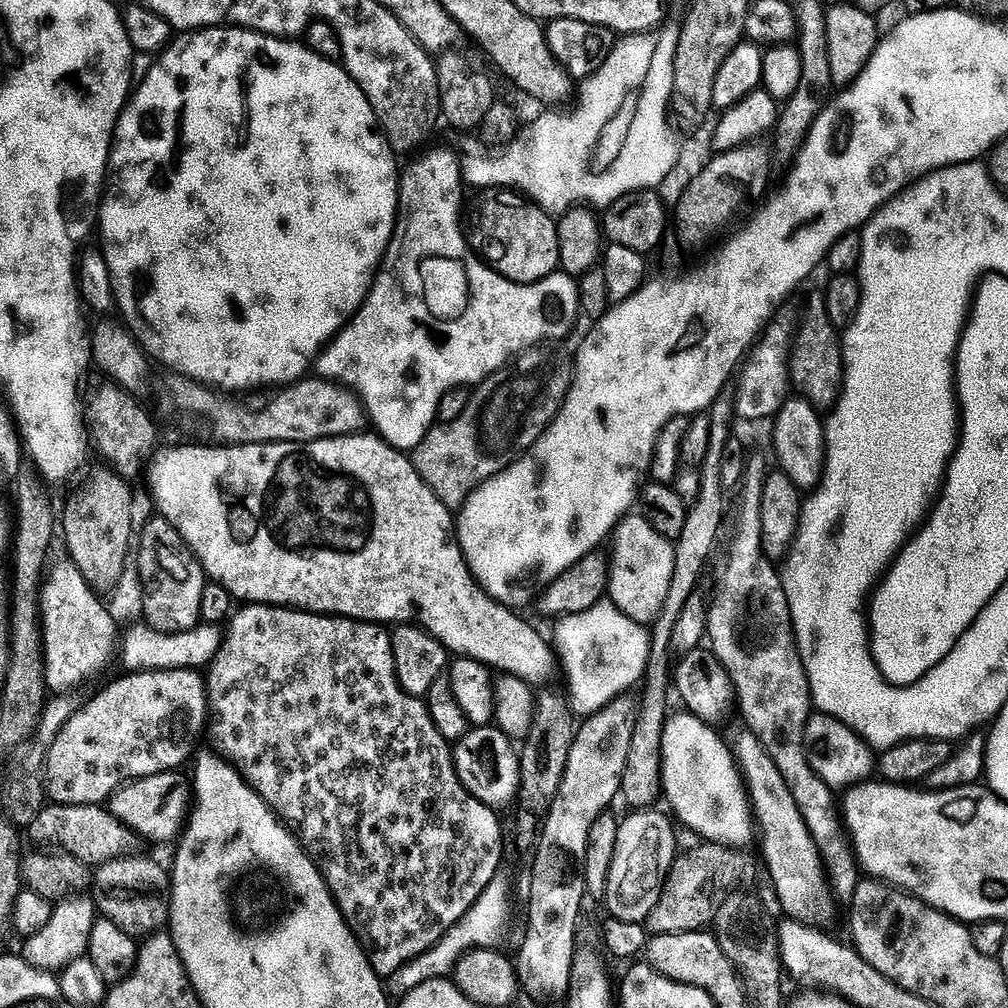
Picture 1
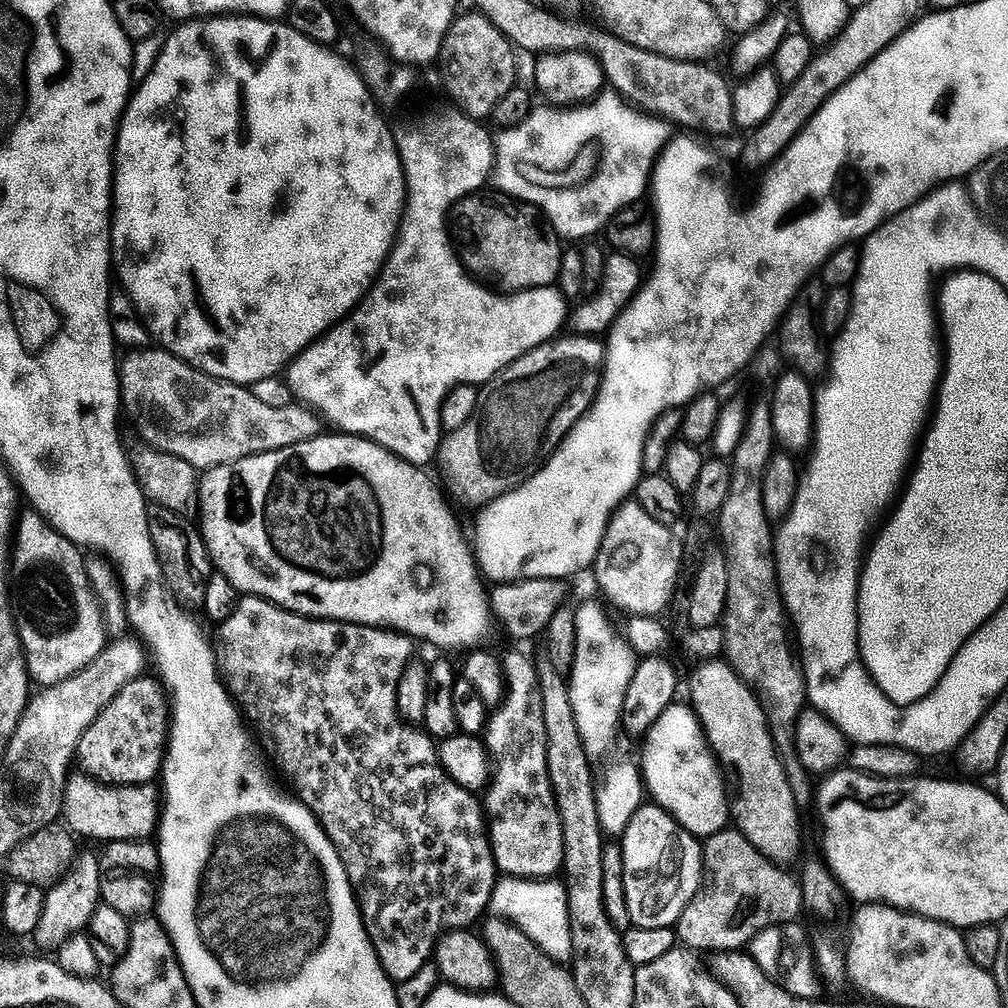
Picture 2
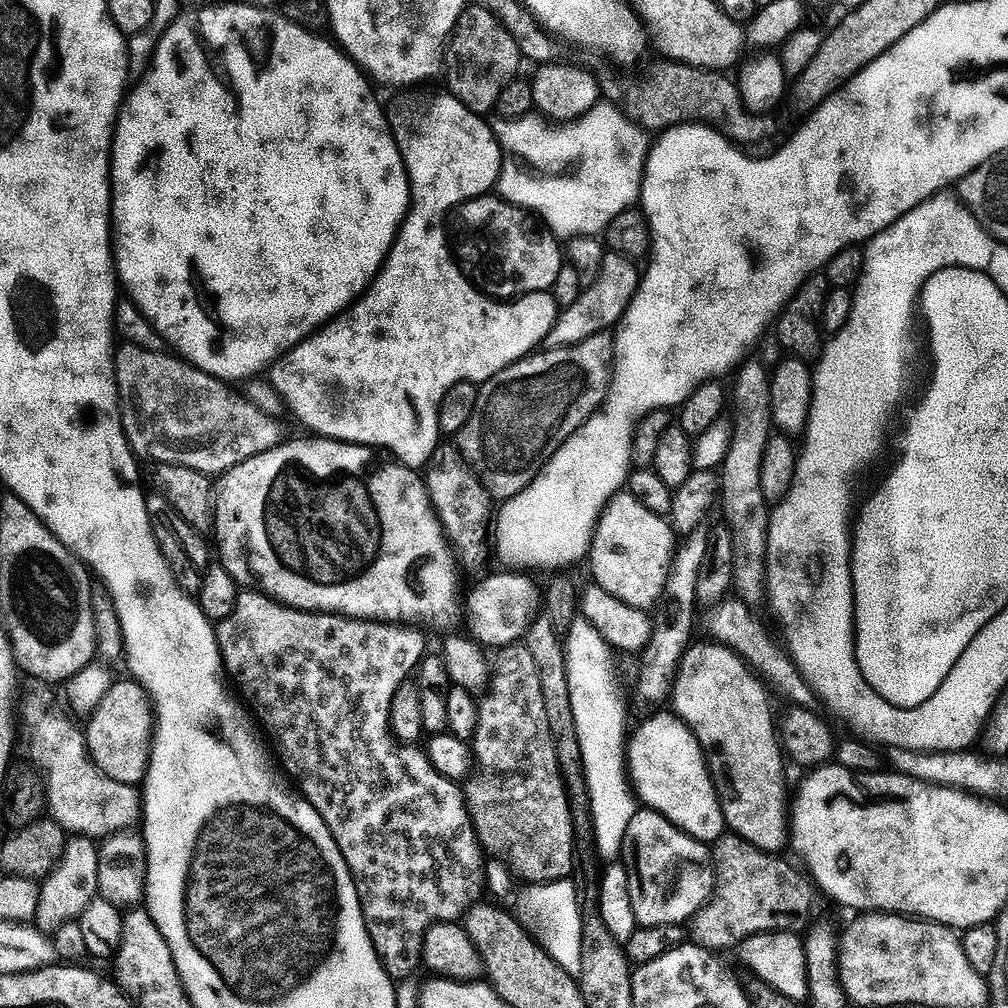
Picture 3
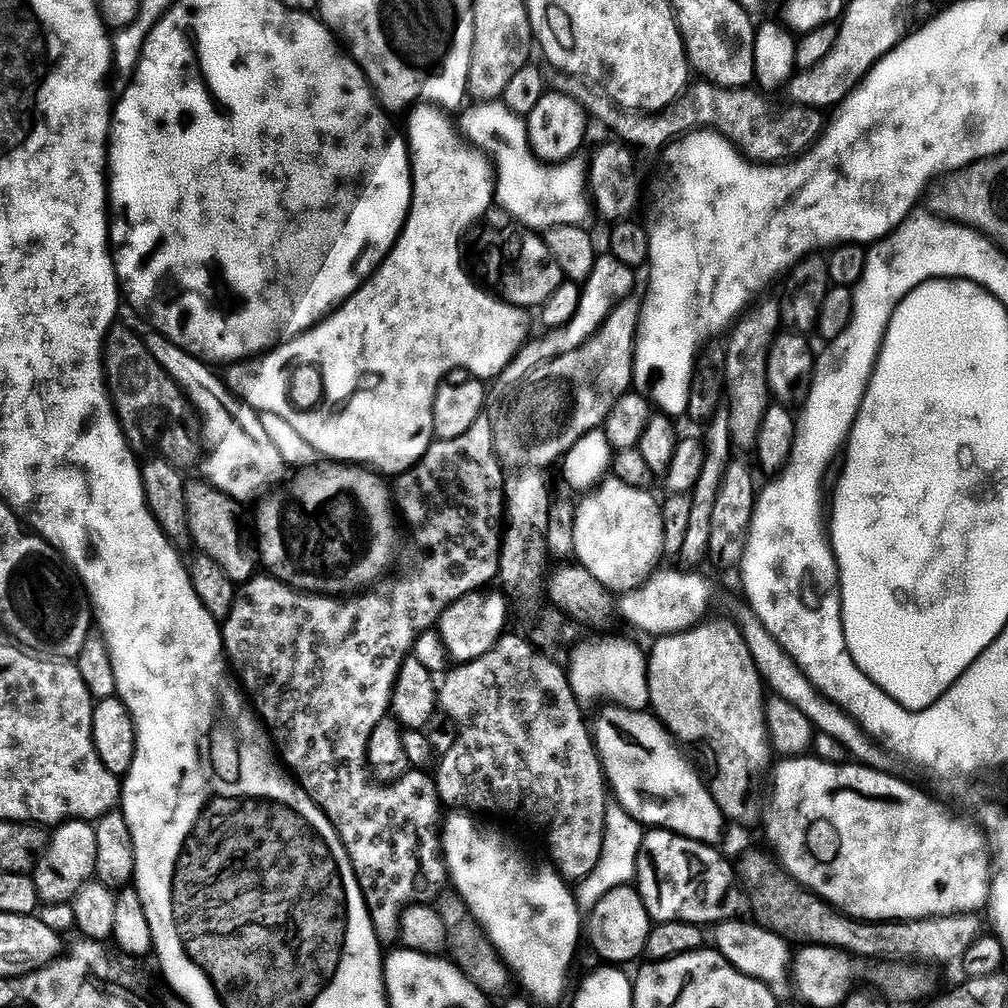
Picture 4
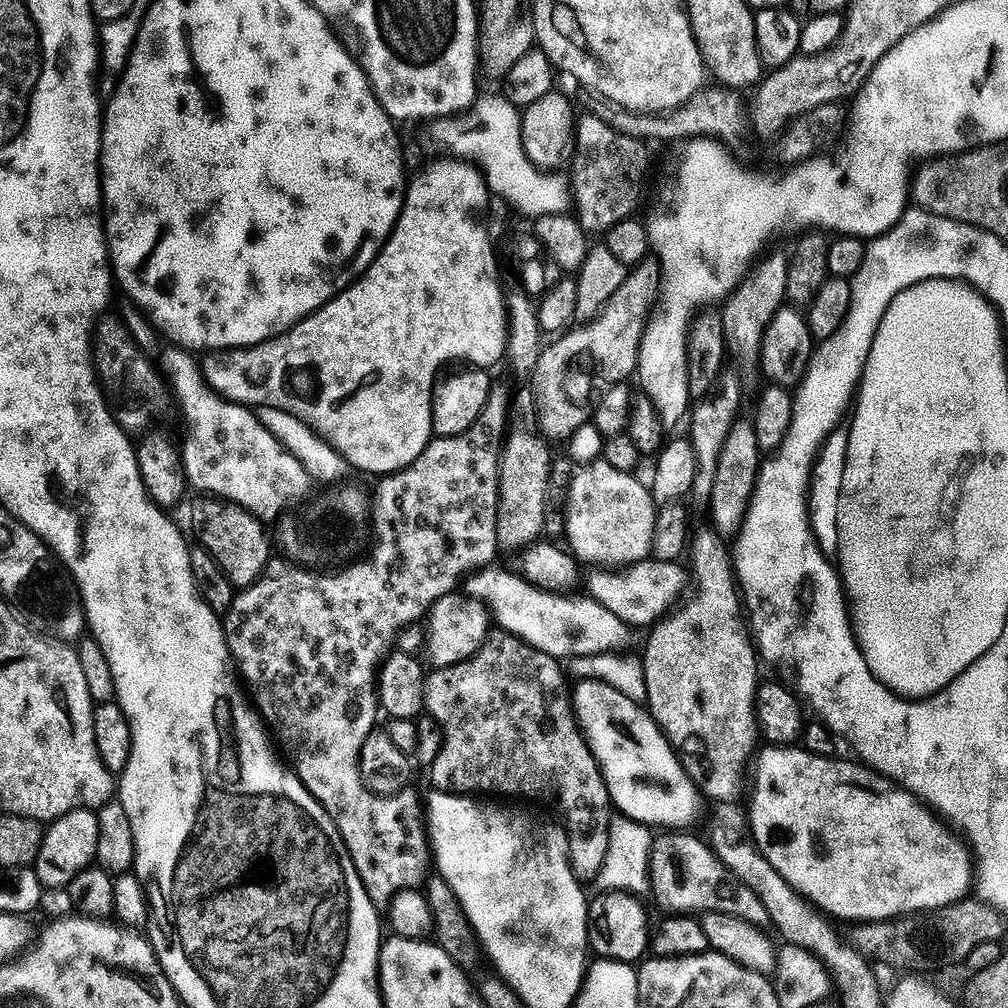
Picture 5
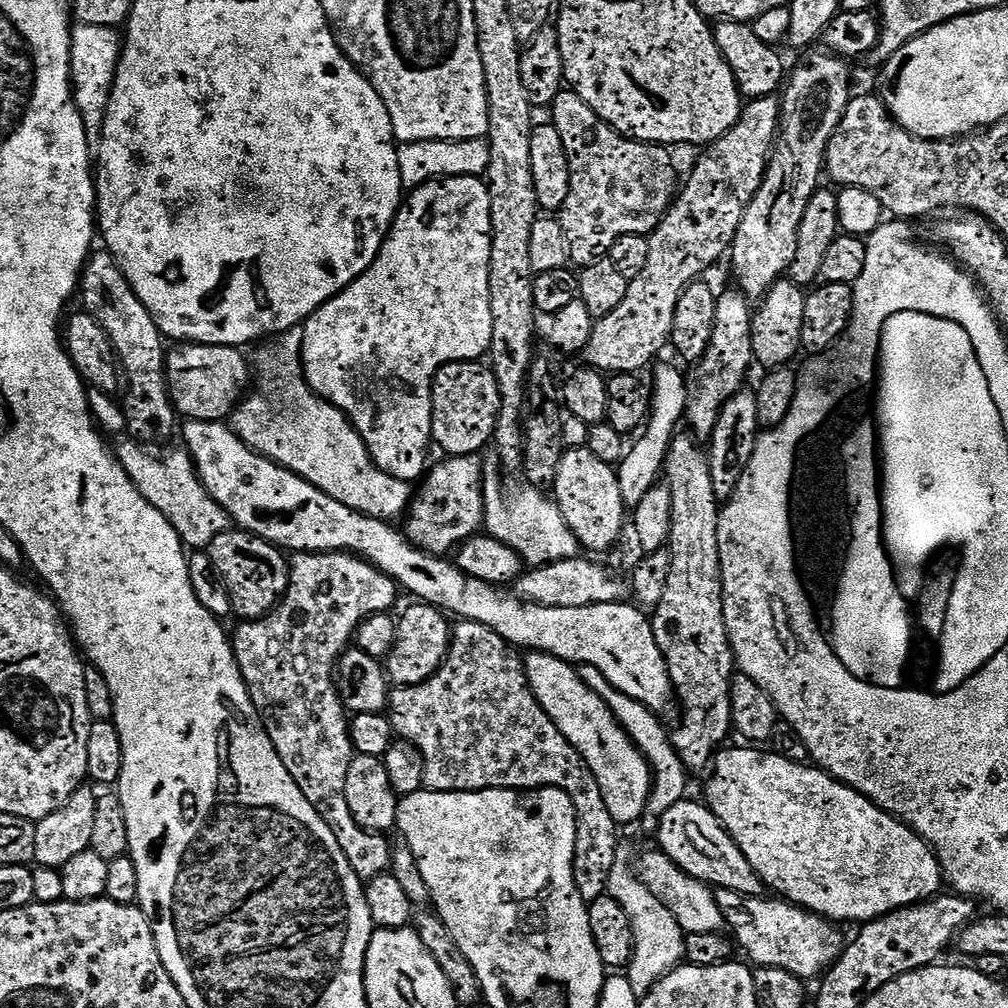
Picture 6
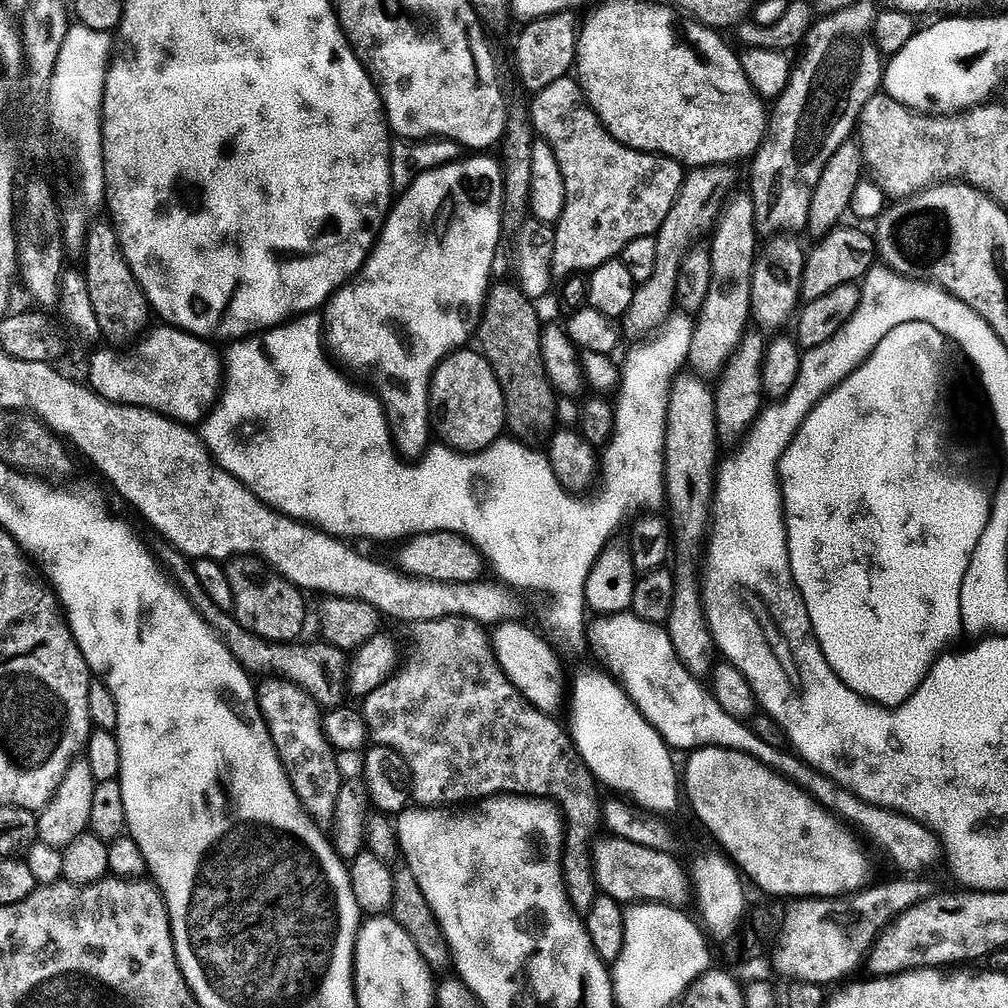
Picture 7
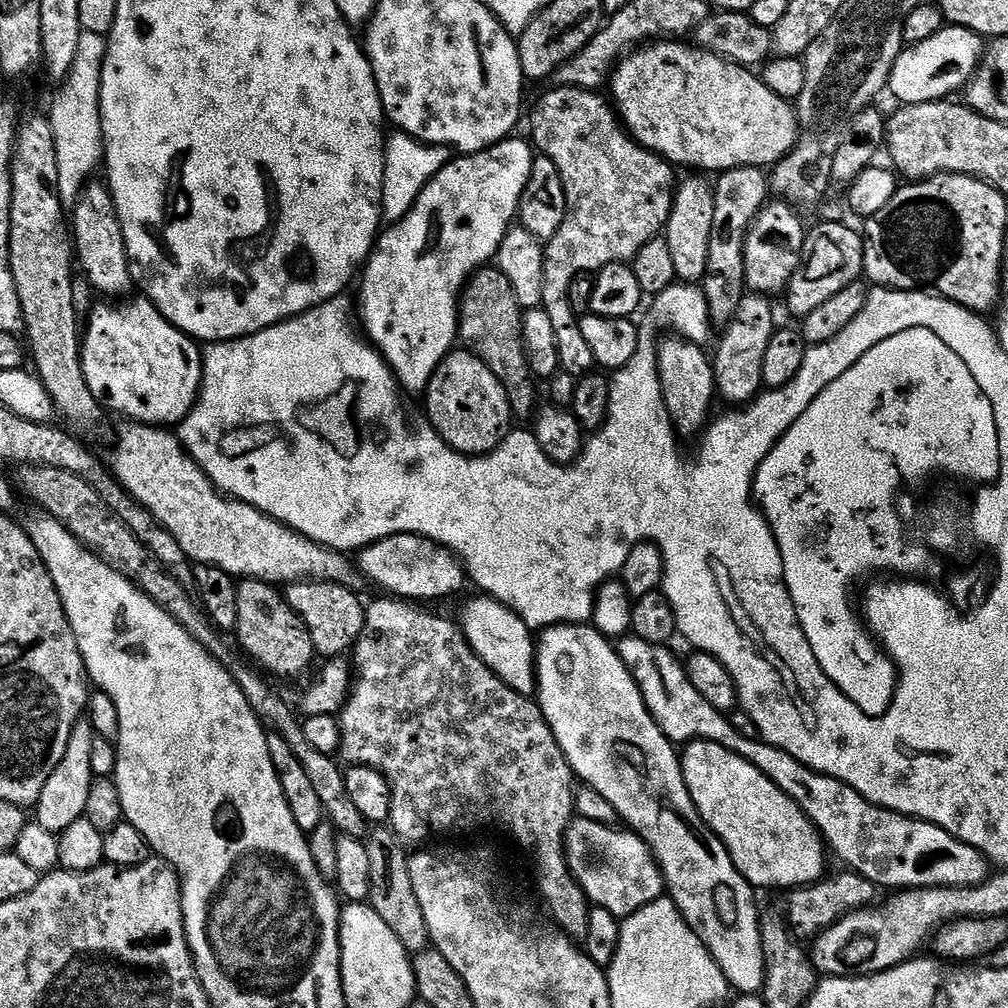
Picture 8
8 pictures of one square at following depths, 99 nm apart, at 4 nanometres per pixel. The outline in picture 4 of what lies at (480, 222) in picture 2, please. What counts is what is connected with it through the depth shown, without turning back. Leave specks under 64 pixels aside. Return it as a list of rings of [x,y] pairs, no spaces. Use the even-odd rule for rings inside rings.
[[[508,224],[481,230],[476,240],[476,256],[480,259],[480,268],[488,272],[489,282],[496,284],[495,291],[499,299],[515,304],[517,308],[539,309],[562,283],[560,271],[550,258],[550,250],[543,235],[532,230],[512,232],[513,225]]]

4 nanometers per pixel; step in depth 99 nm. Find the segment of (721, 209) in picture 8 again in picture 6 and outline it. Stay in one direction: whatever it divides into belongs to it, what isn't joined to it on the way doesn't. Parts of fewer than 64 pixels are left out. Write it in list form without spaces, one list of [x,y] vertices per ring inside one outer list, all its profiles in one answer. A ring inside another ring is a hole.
[[[733,288],[724,293],[721,291],[716,302],[716,320],[711,342],[703,358],[687,371],[685,377],[687,400],[684,403],[684,418],[686,422],[690,422],[691,433],[702,442],[711,439],[721,408],[743,389],[748,370],[750,366],[753,367],[755,361],[752,340],[753,313],[748,298]]]

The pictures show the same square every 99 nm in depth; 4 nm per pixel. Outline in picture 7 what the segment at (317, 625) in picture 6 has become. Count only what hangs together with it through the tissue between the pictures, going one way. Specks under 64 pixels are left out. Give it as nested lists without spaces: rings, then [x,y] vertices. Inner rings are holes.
[[[264,678],[258,684],[258,699],[260,701],[260,713],[264,715],[266,726],[270,730],[270,738],[280,755],[282,766],[292,783],[292,789],[296,791],[296,796],[300,800],[300,805],[309,816],[321,826],[328,826],[336,819],[336,803],[342,783],[340,776],[340,764],[338,753],[333,748],[331,742],[326,738],[324,733],[324,717],[320,705],[306,694],[306,690],[291,681],[281,678]]]

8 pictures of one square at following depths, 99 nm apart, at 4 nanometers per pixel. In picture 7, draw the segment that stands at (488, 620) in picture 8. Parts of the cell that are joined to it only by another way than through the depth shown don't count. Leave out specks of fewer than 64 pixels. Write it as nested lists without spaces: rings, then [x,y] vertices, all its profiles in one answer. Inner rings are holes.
[[[524,622],[501,623],[495,631],[491,633],[492,649],[496,652],[498,662],[502,666],[502,670],[509,682],[539,712],[559,713],[559,708],[563,704],[565,707],[566,704],[566,688],[564,692],[565,669],[562,667],[562,661],[557,656],[551,643],[541,633],[540,637],[534,629],[527,628]]]

